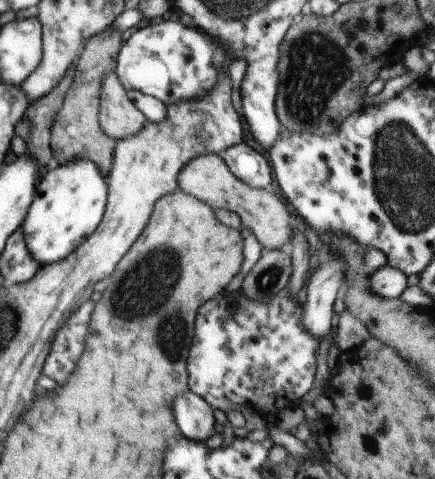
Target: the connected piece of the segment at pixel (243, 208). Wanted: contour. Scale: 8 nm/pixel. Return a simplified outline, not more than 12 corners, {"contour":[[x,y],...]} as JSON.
{"contour":[[219,154],[178,176],[184,193],[238,214],[262,248],[282,250],[295,224],[272,190],[236,179]]}

